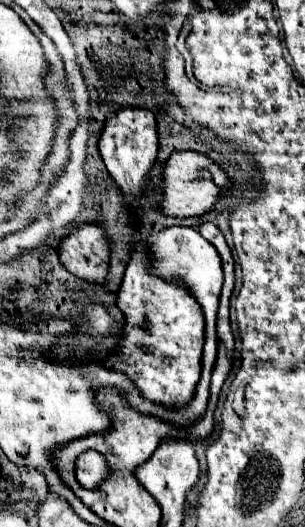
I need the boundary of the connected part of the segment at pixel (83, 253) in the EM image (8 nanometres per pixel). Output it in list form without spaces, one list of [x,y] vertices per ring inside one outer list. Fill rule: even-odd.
[[[88,222],[62,238],[58,258],[70,274],[86,282],[104,284],[110,262],[108,236],[98,224]]]

